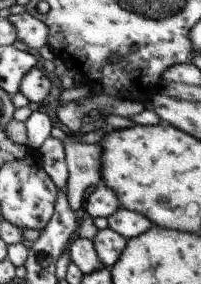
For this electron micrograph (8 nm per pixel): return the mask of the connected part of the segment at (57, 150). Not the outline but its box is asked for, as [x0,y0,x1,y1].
[37,136,68,194]

